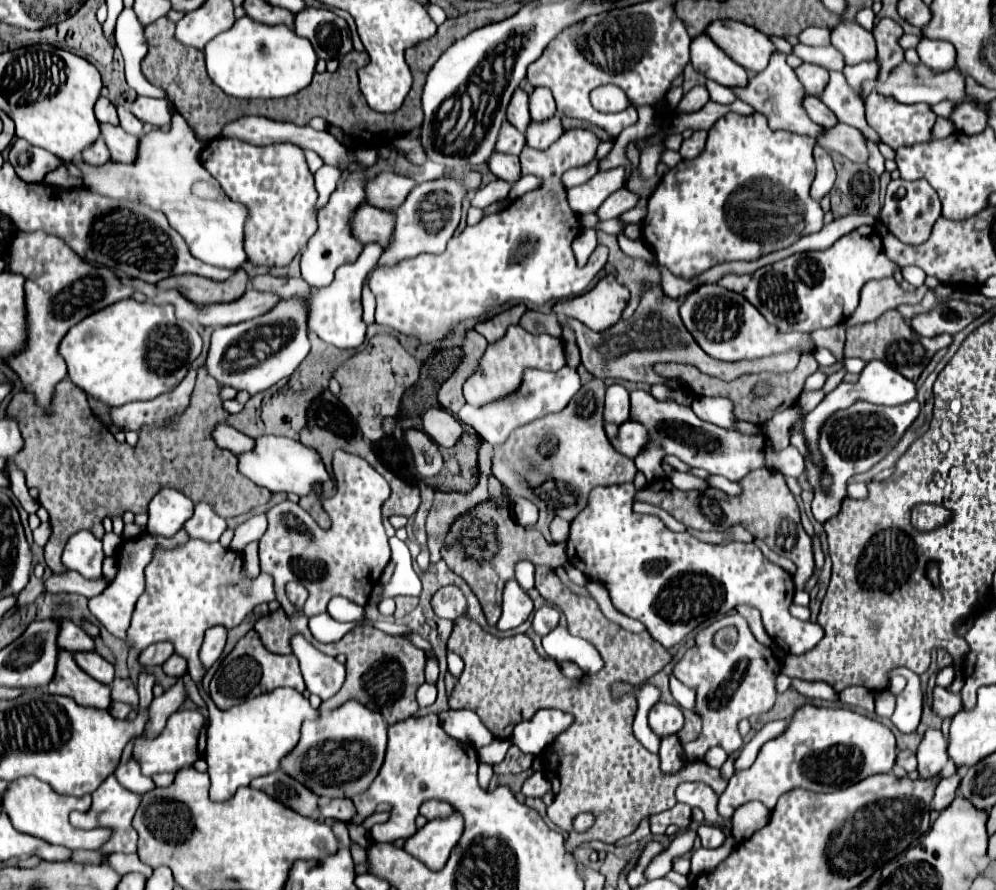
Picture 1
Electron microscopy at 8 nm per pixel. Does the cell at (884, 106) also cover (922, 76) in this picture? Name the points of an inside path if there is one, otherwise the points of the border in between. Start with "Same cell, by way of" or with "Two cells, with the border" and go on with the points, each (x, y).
Two cells, with the border (863, 99), (866, 97), (866, 94), (876, 90), (880, 94), (893, 96), (901, 103), (926, 103), (931, 106)

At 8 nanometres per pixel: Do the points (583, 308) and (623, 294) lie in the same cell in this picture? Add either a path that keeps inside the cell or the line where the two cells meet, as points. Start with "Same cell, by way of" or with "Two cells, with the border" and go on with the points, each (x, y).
Same cell, by way of (589, 314)

